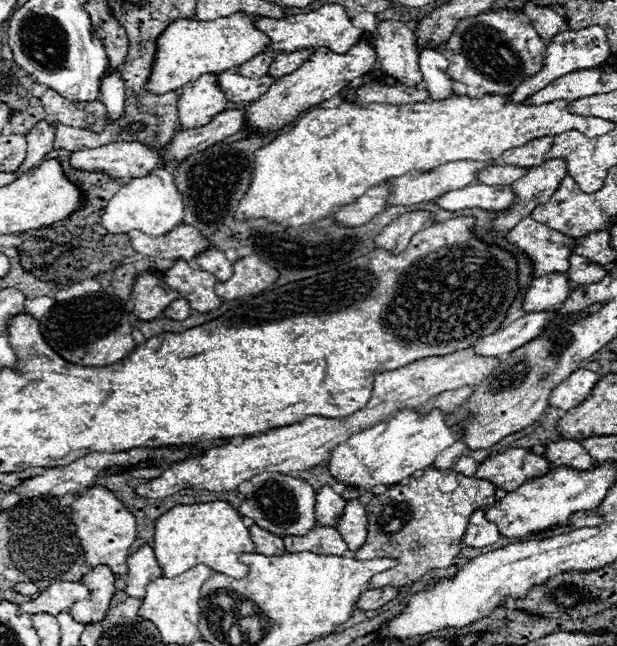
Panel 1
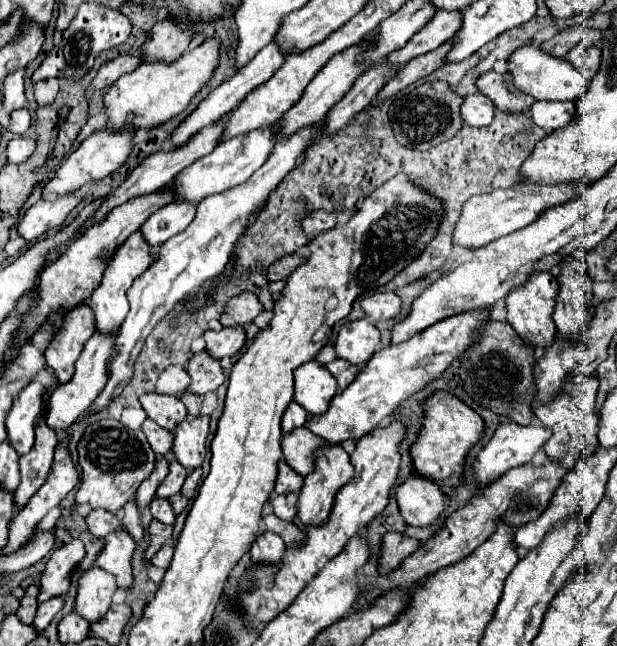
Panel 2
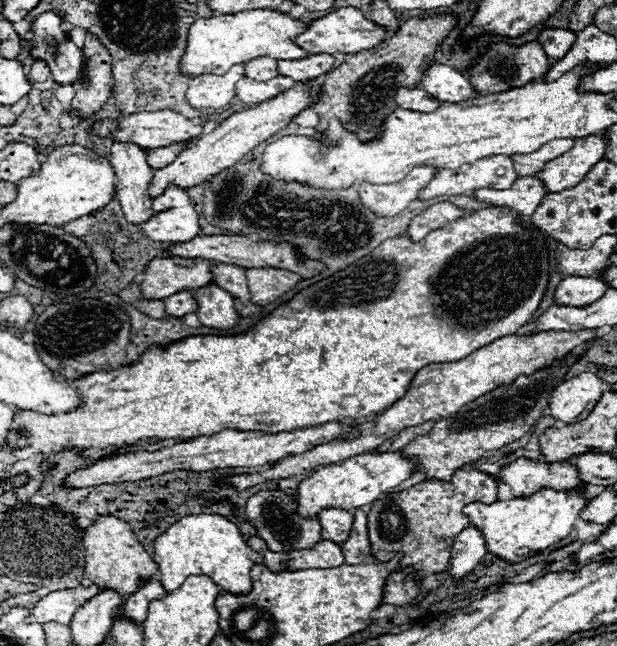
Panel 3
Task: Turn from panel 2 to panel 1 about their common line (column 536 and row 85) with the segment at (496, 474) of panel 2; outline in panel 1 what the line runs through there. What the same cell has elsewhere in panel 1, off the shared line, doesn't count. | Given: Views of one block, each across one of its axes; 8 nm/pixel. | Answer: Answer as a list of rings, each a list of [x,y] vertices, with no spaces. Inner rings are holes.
[[[424,48],[420,50],[420,72],[426,84],[426,90],[430,92],[432,100],[446,100],[450,98],[450,90],[452,90],[452,80],[446,76],[446,66],[448,60],[432,50],[432,48]]]

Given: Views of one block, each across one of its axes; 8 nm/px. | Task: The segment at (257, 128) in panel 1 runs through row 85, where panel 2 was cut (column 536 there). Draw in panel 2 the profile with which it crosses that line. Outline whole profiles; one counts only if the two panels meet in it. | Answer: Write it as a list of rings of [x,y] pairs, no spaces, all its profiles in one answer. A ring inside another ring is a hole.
[[[536,272],[530,282],[526,282],[522,288],[512,290],[504,302],[508,310],[508,324],[518,332],[518,336],[524,340],[526,346],[534,348],[550,348],[550,340],[556,336],[556,324],[552,320],[554,308],[556,308],[556,296],[558,296],[558,282],[550,272]]]

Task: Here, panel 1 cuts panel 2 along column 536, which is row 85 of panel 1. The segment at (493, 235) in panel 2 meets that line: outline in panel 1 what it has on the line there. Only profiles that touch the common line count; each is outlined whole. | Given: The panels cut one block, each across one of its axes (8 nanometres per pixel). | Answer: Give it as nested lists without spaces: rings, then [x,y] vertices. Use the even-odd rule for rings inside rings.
[[[202,74],[198,80],[182,86],[178,96],[178,118],[182,130],[200,128],[224,110],[226,98],[216,82],[216,74]]]

